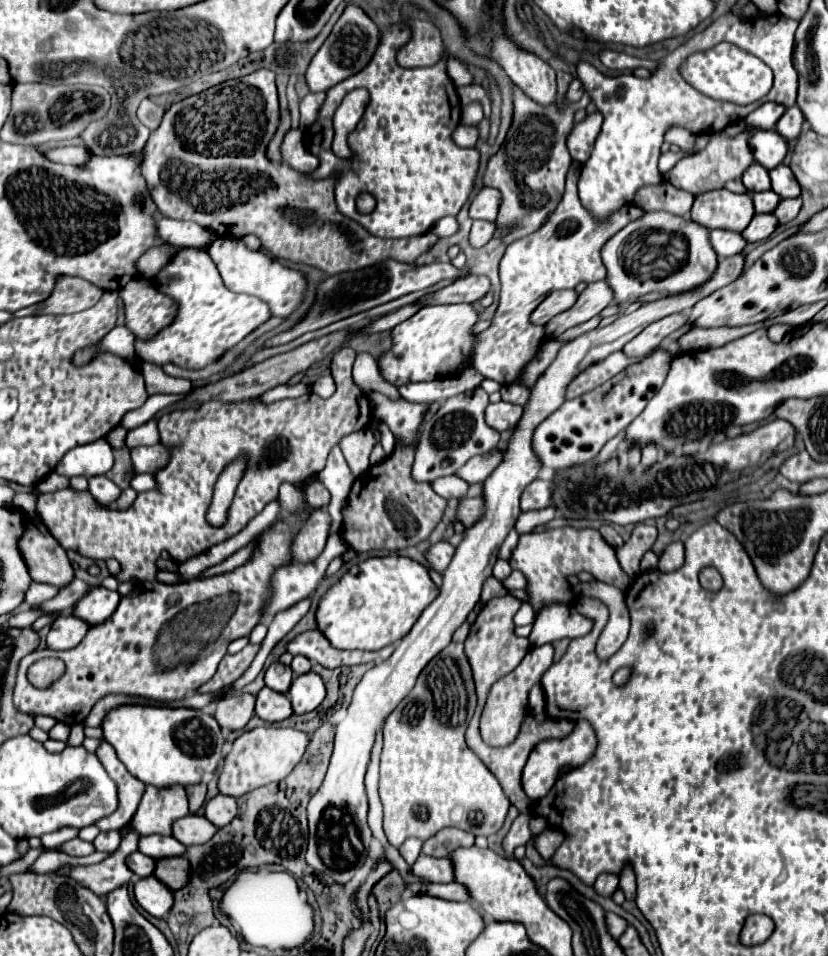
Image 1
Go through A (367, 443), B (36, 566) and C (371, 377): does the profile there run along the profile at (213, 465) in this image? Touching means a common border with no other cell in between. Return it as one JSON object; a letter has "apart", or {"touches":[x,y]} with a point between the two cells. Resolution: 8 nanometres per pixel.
{"A":{"touches":[351,433]},"B":{"touches":[52,534]},"C":{"touches":[361,389]}}

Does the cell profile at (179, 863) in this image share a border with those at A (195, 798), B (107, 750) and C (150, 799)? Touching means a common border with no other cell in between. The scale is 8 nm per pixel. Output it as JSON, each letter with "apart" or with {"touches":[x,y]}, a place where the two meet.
{"A":"apart","B":"apart","C":"apart"}

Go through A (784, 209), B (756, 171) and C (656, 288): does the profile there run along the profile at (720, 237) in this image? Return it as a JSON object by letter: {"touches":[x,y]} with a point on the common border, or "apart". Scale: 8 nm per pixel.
{"A":"apart","B":"apart","C":{"touches":[712,246]}}

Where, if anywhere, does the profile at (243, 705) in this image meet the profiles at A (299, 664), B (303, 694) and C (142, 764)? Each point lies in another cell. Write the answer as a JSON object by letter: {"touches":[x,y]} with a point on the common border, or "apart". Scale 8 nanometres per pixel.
{"A":"apart","B":"apart","C":{"touches":[217,722]}}

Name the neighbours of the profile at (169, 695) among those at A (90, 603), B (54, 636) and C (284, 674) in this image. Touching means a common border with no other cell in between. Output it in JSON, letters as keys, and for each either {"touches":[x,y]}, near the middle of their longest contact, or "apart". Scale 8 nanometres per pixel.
{"A":{"touches":[108,616]},"B":{"touches":[71,647]},"C":"apart"}

